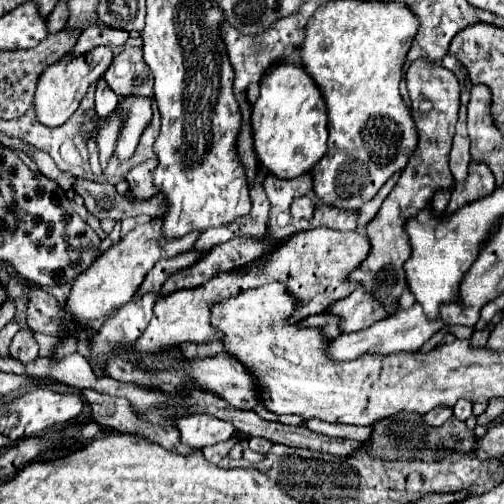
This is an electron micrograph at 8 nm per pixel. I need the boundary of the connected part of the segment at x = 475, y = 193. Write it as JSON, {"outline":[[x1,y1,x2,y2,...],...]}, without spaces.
{"outline":[[471,164,467,180,455,184,455,190,445,208,445,214,453,214,459,208,463,208,465,204,481,200,481,198,489,196,493,190,495,190,495,178,491,176,491,170,481,164]]}

